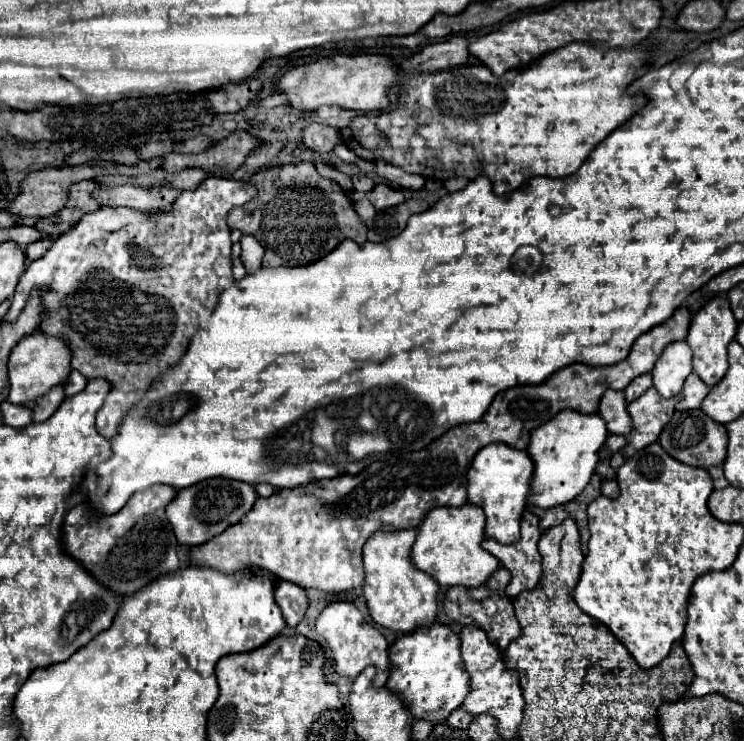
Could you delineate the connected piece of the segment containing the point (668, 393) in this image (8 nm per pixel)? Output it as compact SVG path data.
M685 341L669 343L655 363L653 385L663 397L673 397L681 391L687 375L693 371L691 347Z

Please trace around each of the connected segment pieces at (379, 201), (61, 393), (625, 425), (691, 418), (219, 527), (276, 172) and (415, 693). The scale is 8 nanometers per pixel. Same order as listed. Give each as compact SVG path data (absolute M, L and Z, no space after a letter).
M379 183L367 193L367 199L373 203L375 209L387 209L387 207L395 207L395 205L403 203L405 195L401 189L393 189L385 183Z
M61 383L61 385L53 387L47 395L43 395L43 397L39 397L35 401L33 421L45 421L45 419L49 419L57 411L57 407L59 407L59 403L63 399L65 399L65 385Z
M605 391L599 405L599 415L607 421L609 433L623 435L623 437L631 433L633 423L627 411L627 401L625 401L623 391Z
M685 409L675 411L667 427L659 435L659 445L681 463L709 469L711 465L723 465L727 453L727 431L725 425L719 425L711 417L707 417L701 409Z
M205 479L203 483L195 483L191 487L179 489L177 497L167 505L167 519L173 525L175 537L181 545L203 545L215 535L223 533L227 527L239 523L247 511L257 501L255 487L243 481L231 479Z
M313 163L263 167L249 177L251 183L253 177L259 185L257 197L243 207L235 207L227 215L227 223L231 229L257 237L265 247L265 267L309 265L333 251L343 239L353 239L357 243L367 241L367 227L355 213L351 199L335 185L323 189Z
M433 623L431 627L417 627L411 635L397 637L389 649L389 659L391 675L387 687L401 695L417 719L427 719L433 725L443 723L453 709L461 707L471 691L469 675L459 651L459 635L453 633L449 625Z

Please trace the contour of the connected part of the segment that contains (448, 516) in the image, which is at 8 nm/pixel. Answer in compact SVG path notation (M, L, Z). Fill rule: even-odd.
M465 503L463 507L435 507L419 525L411 559L421 571L435 577L441 587L481 587L483 581L487 581L489 575L499 569L499 561L481 547L485 539L483 527L483 509L475 507L473 503Z

